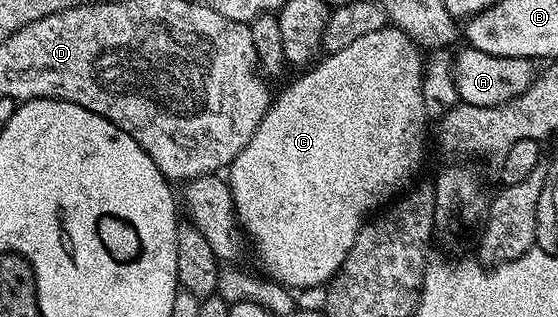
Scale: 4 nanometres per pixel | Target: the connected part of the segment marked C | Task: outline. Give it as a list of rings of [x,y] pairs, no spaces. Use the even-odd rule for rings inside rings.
[[[387,25],[381,27],[376,33],[368,33],[365,37],[359,37],[345,49],[329,52],[325,57],[319,58],[313,66],[303,70],[306,72],[295,83],[290,83],[283,89],[279,99],[277,96],[271,102],[256,133],[252,133],[248,145],[240,149],[240,153],[232,160],[228,168],[228,182],[230,193],[234,198],[234,213],[237,222],[245,234],[246,231],[250,234],[250,239],[254,242],[255,249],[258,250],[258,259],[262,262],[263,269],[267,271],[263,272],[269,278],[291,289],[318,287],[321,283],[322,286],[329,284],[348,257],[358,236],[358,231],[361,230],[367,216],[377,212],[383,205],[389,204],[403,190],[401,187],[421,169],[422,154],[426,151],[426,122],[428,122],[422,92],[424,55],[421,53],[423,54],[419,44],[407,37],[400,28]]]

